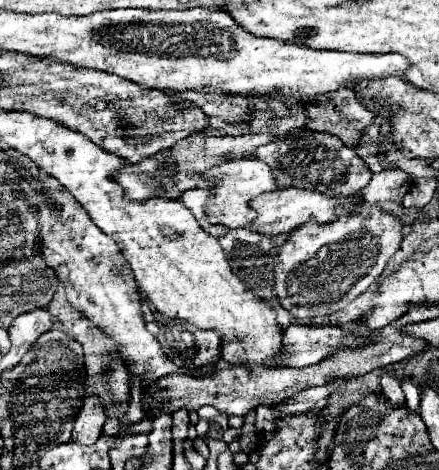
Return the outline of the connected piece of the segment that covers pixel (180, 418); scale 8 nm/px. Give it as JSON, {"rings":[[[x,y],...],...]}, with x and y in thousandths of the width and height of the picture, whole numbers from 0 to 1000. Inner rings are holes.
{"rings":[[[424,872],[392,881],[392,932],[401,945],[410,945],[428,932],[428,906],[433,906],[433,894],[428,894]]]}

